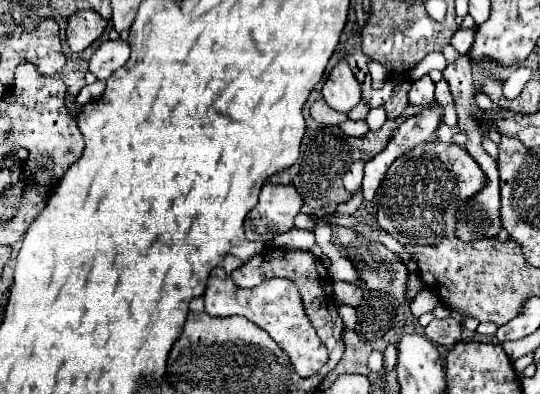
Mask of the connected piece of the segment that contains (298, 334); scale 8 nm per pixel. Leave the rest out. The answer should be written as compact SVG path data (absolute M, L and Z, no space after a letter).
M215 267L209 275L209 283L207 283L207 291L205 291L203 299L205 299L205 313L211 317L241 315L241 317L247 317L249 321L253 321L255 325L259 325L261 329L265 329L275 339L275 343L287 353L287 357L291 359L293 369L297 369L295 373L299 377L315 375L329 361L327 349L323 347L321 339L317 337L315 327L305 317L299 289L289 279L273 277L253 289L245 289L245 287L235 285L231 275L225 273L223 267Z

